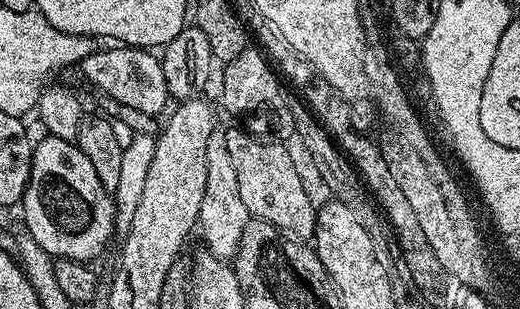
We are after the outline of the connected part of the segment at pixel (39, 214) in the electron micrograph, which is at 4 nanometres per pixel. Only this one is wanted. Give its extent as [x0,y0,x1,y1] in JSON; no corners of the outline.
[19,136,116,263]

